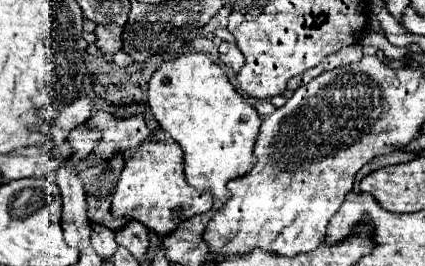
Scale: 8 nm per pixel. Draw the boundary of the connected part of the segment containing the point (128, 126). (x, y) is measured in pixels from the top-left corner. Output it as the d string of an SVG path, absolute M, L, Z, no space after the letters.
M95 111L85 124L92 125L102 132L102 140L94 148L94 152L98 154L98 162L104 162L116 154L130 152L130 148L136 148L144 142L166 140L162 134L158 136L146 126L142 114L118 118L104 111Z

